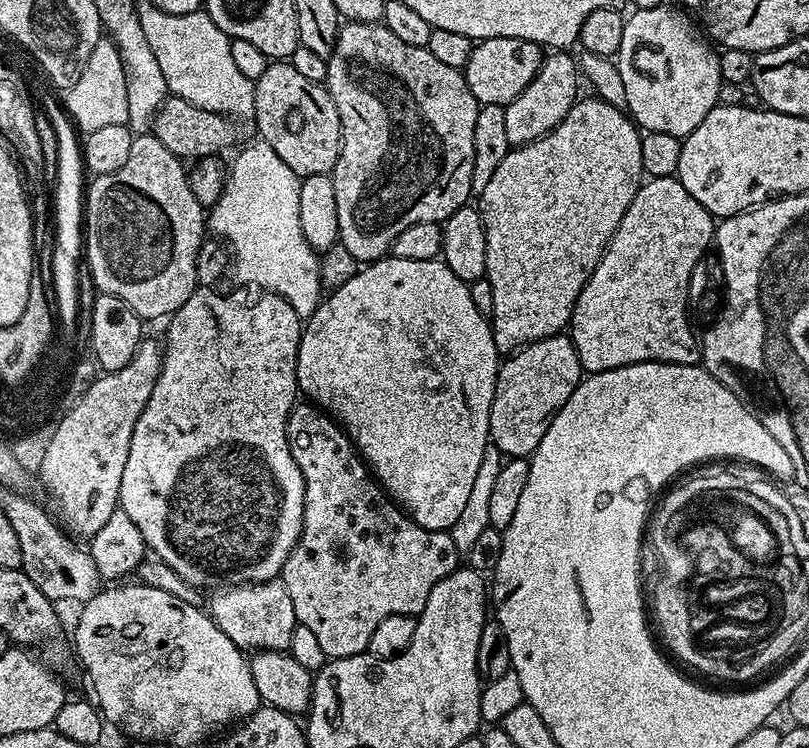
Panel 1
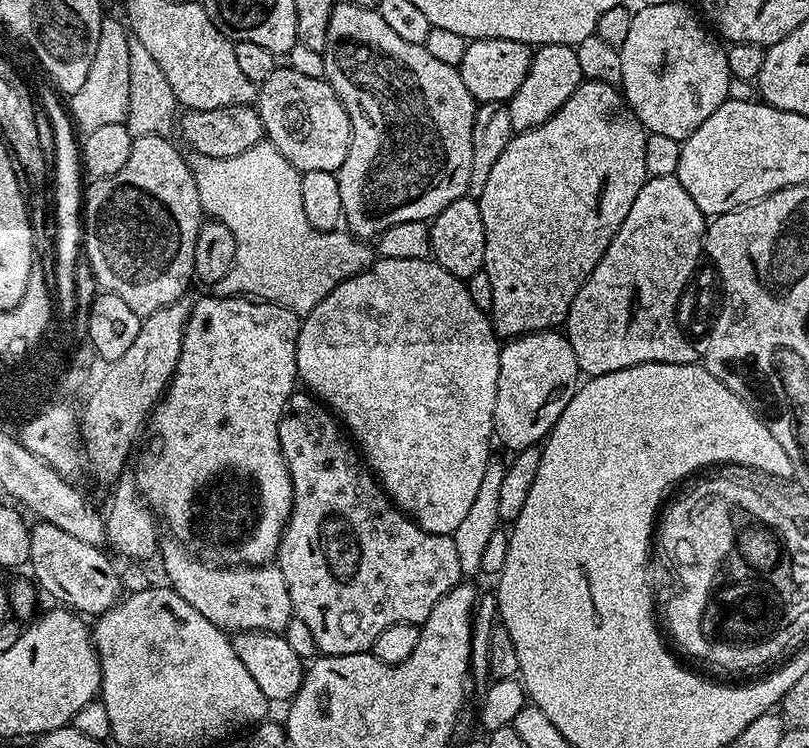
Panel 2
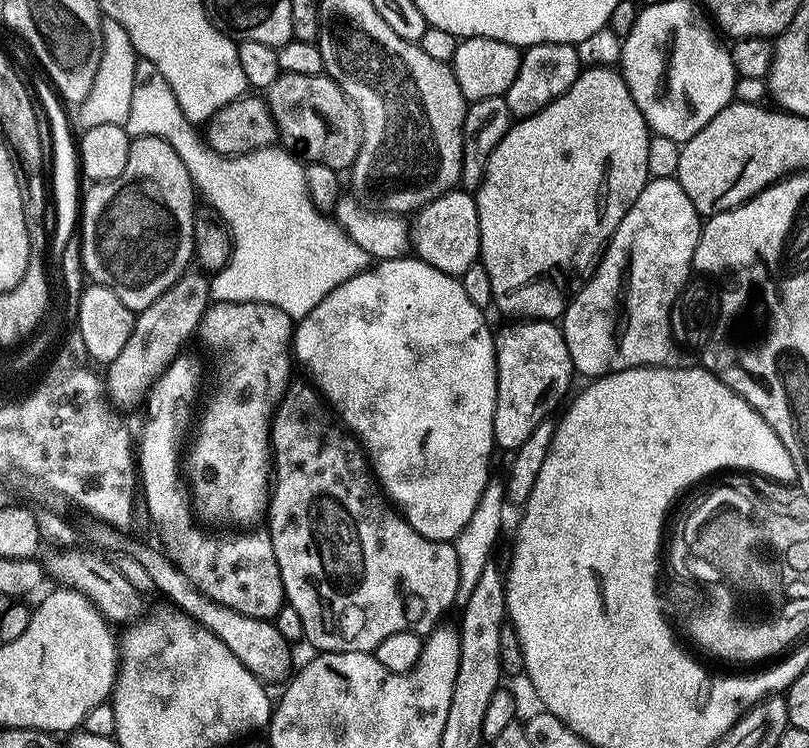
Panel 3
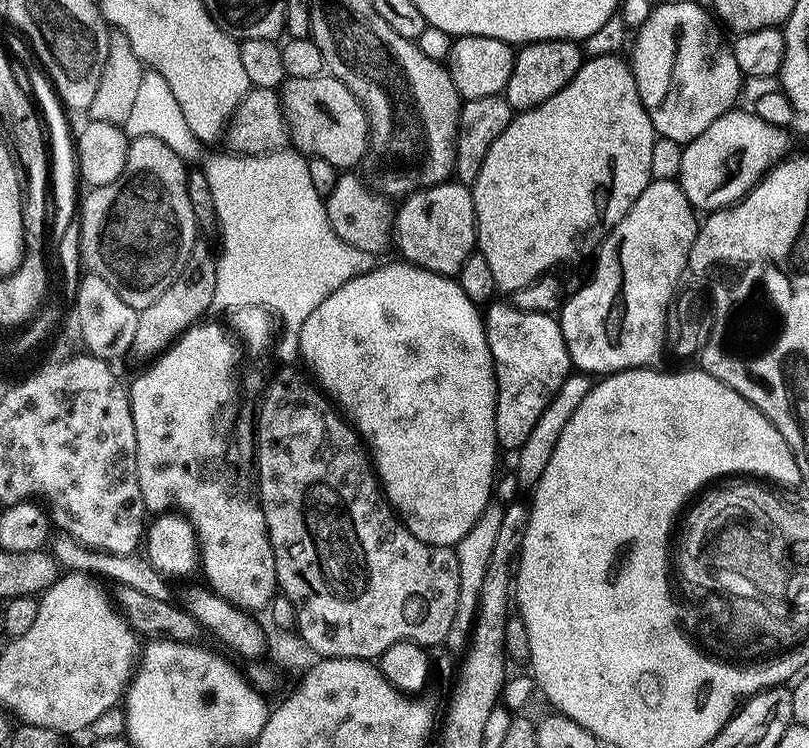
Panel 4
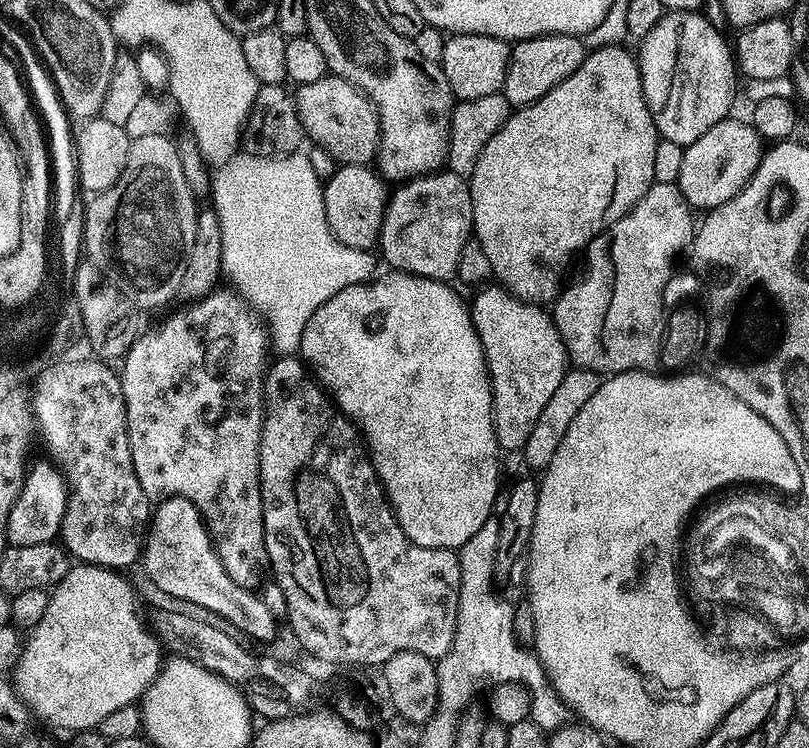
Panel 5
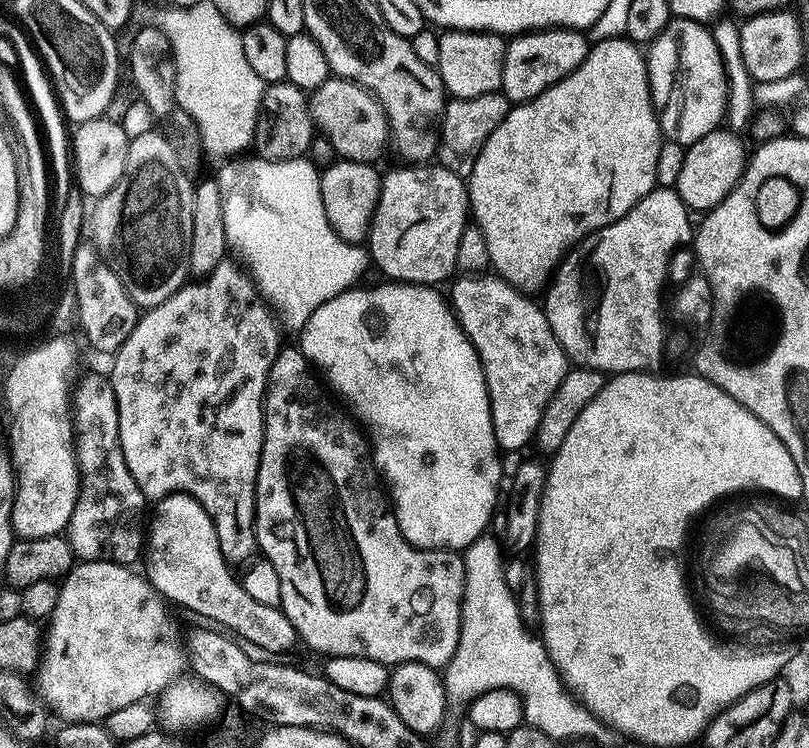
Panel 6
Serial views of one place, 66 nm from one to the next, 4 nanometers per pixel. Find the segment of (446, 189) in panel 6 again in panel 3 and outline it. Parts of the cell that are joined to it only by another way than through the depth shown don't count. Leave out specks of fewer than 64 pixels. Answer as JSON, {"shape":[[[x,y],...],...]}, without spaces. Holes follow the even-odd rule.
{"shape":[[[453,190],[442,194],[419,209],[414,219],[410,226],[414,231],[414,252],[419,259],[457,278],[479,261],[478,206],[473,193]]]}

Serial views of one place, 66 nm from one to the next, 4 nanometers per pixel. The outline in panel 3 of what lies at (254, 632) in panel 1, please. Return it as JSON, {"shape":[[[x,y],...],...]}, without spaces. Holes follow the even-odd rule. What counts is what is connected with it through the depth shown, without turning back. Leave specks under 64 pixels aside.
{"shape":[[[181,354],[157,378],[147,394],[147,419],[138,439],[138,484],[142,490],[144,487],[144,504],[160,535],[159,547],[197,591],[238,614],[275,621],[278,613],[286,606],[286,597],[282,574],[274,558],[274,546],[267,531],[236,534],[233,540],[224,540],[219,544],[214,537],[199,532],[204,530],[193,522],[189,493],[181,487],[178,461],[182,450],[180,434],[188,420],[188,403],[196,394],[197,380],[191,358],[188,354]]]}

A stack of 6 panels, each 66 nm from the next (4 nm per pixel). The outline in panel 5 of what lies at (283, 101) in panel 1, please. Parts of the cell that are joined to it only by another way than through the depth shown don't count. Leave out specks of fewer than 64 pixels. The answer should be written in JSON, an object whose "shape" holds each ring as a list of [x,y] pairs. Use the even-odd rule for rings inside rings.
{"shape":[[[326,75],[318,82],[299,85],[294,92],[296,114],[304,135],[315,147],[326,150],[335,158],[337,165],[371,165],[376,159],[380,143],[380,120],[376,108],[363,92],[341,76]]]}

